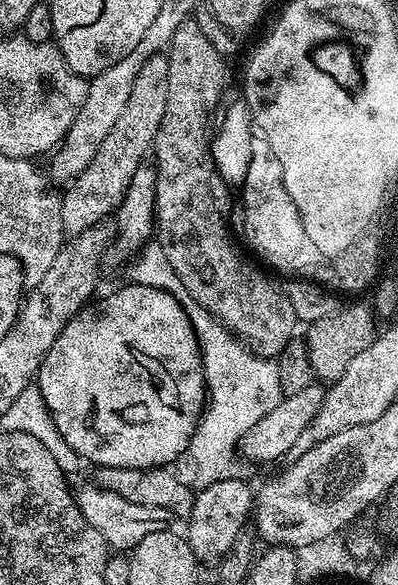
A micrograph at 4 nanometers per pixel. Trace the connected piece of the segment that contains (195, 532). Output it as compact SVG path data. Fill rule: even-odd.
M242 479L232 481L217 481L211 485L201 486L194 494L194 512L185 522L184 536L192 547L196 559L203 566L217 566L233 553L239 544L238 536L246 525L246 516L251 516L256 505L256 493L242 482Z

